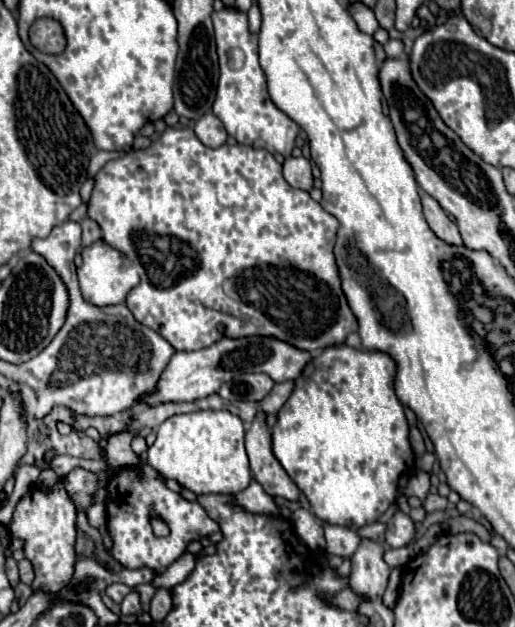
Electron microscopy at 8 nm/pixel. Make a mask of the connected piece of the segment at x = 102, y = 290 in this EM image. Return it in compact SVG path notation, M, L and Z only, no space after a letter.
M98 240L86 246L82 266L78 268L78 282L86 302L92 302L94 306L110 306L110 304L122 304L128 292L140 282L140 276L126 254L108 246L104 240Z

